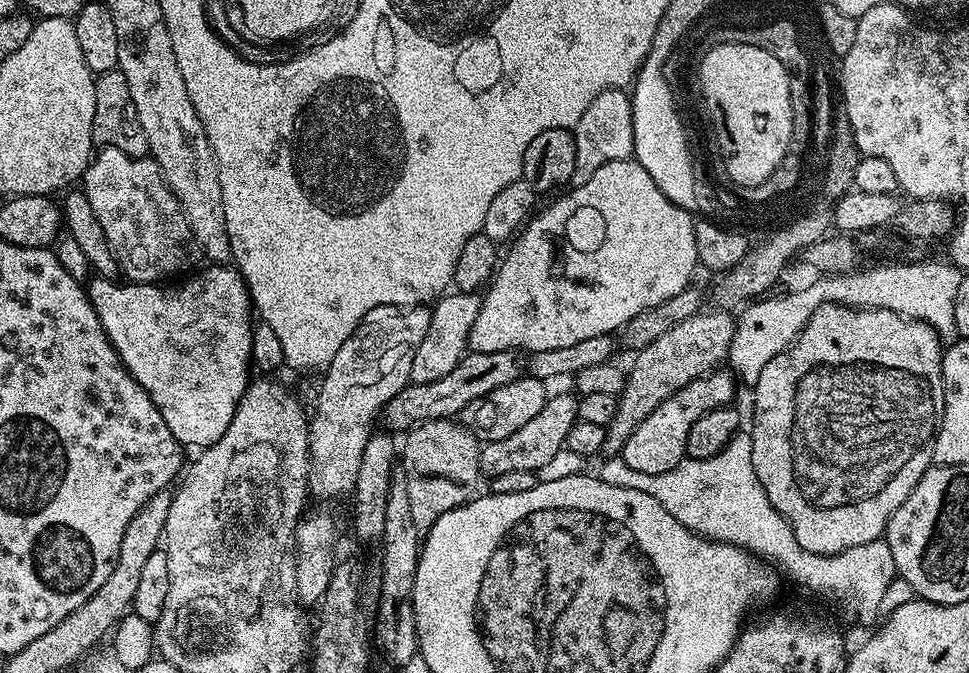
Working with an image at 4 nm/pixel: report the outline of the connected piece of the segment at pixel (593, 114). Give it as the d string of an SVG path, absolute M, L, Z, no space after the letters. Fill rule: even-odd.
M607 88L586 106L586 114L578 118L574 129L576 138L576 165L571 178L573 185L590 182L594 174L606 162L622 162L633 159L634 118L632 117L632 97L625 89Z

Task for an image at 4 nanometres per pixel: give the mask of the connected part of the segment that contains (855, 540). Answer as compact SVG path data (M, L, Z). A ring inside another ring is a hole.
M824 304L806 322L788 351L770 358L758 374L752 396L752 461L754 474L762 482L762 490L770 498L774 510L786 518L798 543L814 554L834 555L848 547L874 542L885 535L888 520L906 502L910 490L918 486L922 474L933 467L932 451L940 415L944 409L944 383L942 382L942 341L932 327L920 320L910 320L885 308L849 308L842 304Z

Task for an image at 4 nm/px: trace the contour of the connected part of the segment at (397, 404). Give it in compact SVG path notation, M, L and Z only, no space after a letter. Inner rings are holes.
M469 351L450 370L450 374L425 384L410 382L390 402L386 402L382 409L383 427L392 434L404 434L416 427L425 424L427 420L447 420L459 417L460 412L470 402L488 396L498 386L512 384L521 379L522 360L519 360L515 351L511 352L473 352Z

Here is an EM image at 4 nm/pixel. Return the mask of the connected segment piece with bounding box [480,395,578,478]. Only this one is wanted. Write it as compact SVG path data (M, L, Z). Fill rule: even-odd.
M556 396L545 399L542 410L526 426L514 430L514 434L501 440L487 441L480 450L480 471L485 477L491 478L498 474L506 474L513 470L530 470L539 473L559 452L565 451L566 434L570 434L570 426L577 420L577 397Z

